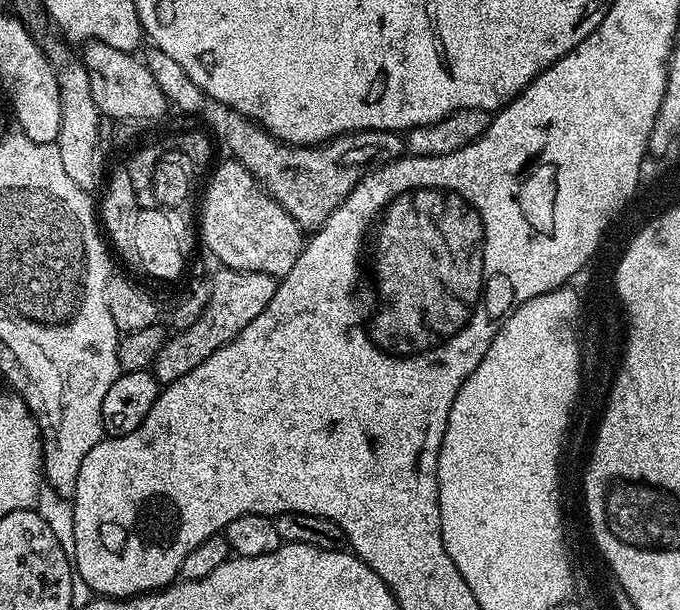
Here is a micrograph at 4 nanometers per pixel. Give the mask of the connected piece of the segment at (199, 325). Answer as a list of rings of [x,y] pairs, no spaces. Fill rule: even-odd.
[[[221,267],[216,277],[211,277],[212,293],[210,302],[206,302],[206,310],[194,322],[194,326],[181,328],[169,335],[168,341],[158,350],[158,358],[154,365],[154,375],[161,385],[182,378],[182,374],[190,374],[194,366],[202,366],[214,350],[226,346],[239,332],[246,330],[266,306],[270,306],[270,298],[274,298],[277,277],[261,272],[239,272],[233,268]]]

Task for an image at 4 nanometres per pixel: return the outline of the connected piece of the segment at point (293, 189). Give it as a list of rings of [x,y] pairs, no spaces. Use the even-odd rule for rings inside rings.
[[[229,111],[228,121],[224,124],[224,144],[228,147],[227,155],[238,161],[260,183],[260,187],[268,192],[294,218],[296,225],[305,233],[311,234],[322,227],[330,214],[343,200],[352,193],[352,188],[358,186],[362,177],[367,176],[370,169],[377,162],[398,160],[405,155],[404,140],[399,132],[386,130],[362,130],[361,132],[346,132],[343,136],[336,136],[333,140],[326,140],[323,144],[297,146],[286,144],[276,136],[272,136],[254,120],[240,113]]]

